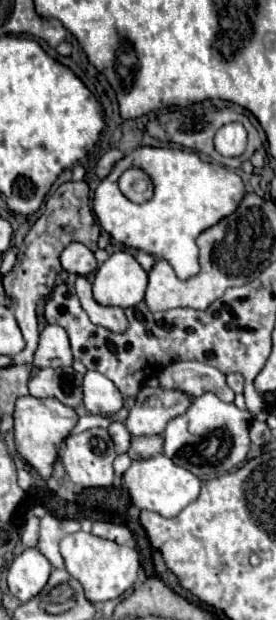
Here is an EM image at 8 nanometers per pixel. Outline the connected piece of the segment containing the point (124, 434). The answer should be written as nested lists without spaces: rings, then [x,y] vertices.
[[[111,423],[111,425],[109,425],[109,435],[111,435],[113,443],[115,443],[115,451],[117,451],[119,455],[121,455],[121,453],[127,453],[129,443],[131,443],[131,435],[129,435],[129,431],[125,429],[125,425],[123,425],[123,423]]]

